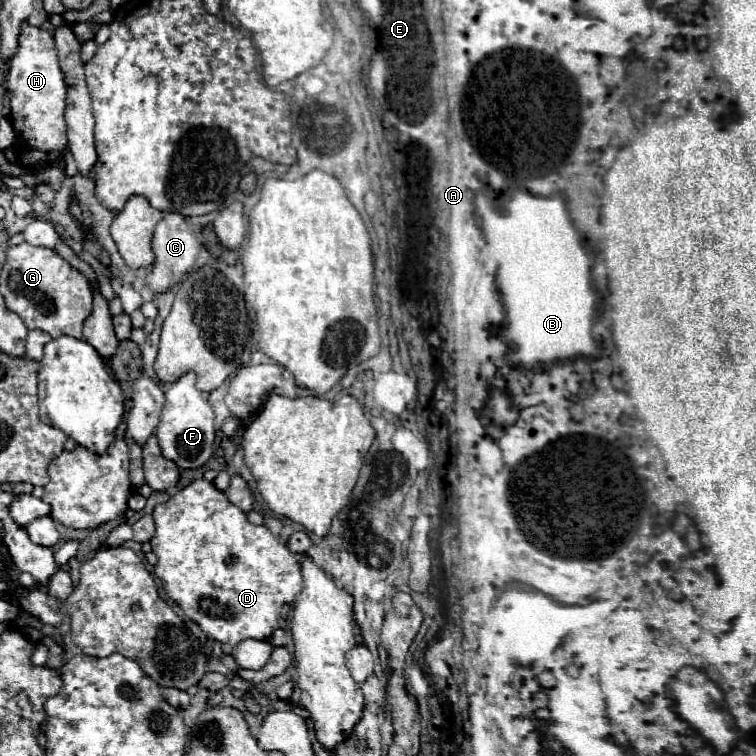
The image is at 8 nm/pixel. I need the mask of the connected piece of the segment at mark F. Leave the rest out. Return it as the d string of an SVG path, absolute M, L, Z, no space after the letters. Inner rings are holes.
M189 371L165 389L165 407L159 417L159 425L155 429L163 457L175 461L181 469L201 467L213 455L213 441L215 441L213 409L207 403L205 395L195 387L195 381L197 375Z

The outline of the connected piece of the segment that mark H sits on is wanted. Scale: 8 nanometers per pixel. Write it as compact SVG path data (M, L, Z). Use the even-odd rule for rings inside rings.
M27 21L21 25L19 45L13 57L7 59L7 73L3 77L3 89L7 89L11 115L9 121L15 131L13 151L17 163L25 169L37 169L39 165L51 165L65 155L67 129L65 129L65 99L67 83L59 67L59 55L49 31L33 27Z

